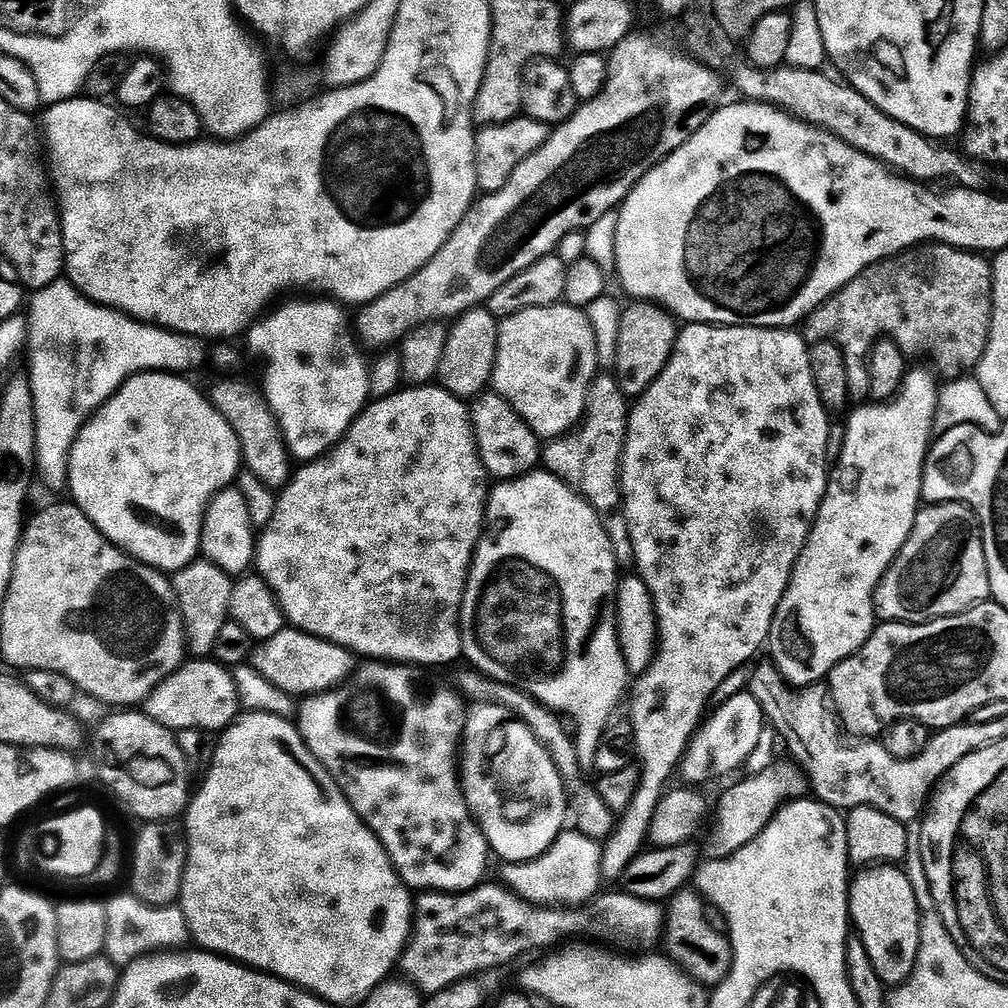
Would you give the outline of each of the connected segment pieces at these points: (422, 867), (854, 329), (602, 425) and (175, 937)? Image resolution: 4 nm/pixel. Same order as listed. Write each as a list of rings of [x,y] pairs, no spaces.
[[[364,662],[364,665],[357,667],[339,686],[319,694],[313,694],[299,705],[298,727],[300,736],[304,744],[322,762],[322,766],[336,779],[336,784],[344,792],[352,808],[360,816],[360,819],[367,824],[368,829],[380,839],[380,844],[388,851],[393,866],[399,872],[401,880],[408,885],[409,889],[424,888],[420,890],[431,890],[436,894],[459,894],[471,892],[474,888],[479,888],[485,879],[484,871],[488,868],[488,856],[490,849],[488,839],[484,837],[484,832],[480,825],[476,823],[472,811],[468,808],[468,801],[464,798],[461,777],[458,775],[458,760],[452,755],[457,755],[462,744],[464,735],[464,725],[466,723],[466,708],[460,705],[460,696],[452,688],[439,688],[436,684],[427,684],[419,676],[417,669],[412,666],[397,666],[392,662]]]
[[[929,242],[923,246],[917,246],[908,249],[907,252],[902,252],[898,256],[891,257],[886,260],[879,260],[876,264],[871,264],[866,270],[862,270],[862,274],[858,274],[844,288],[840,289],[835,296],[831,296],[829,300],[825,300],[811,316],[807,317],[806,325],[808,324],[808,332],[806,336],[812,342],[831,342],[836,344],[842,350],[842,354],[848,357],[848,375],[852,381],[853,389],[859,390],[860,387],[869,383],[867,367],[862,363],[856,364],[856,360],[867,361],[874,345],[881,338],[890,338],[893,343],[900,348],[905,357],[912,356],[929,356],[932,359],[932,364],[938,371],[944,375],[945,381],[955,380],[963,377],[965,374],[979,365],[980,360],[984,356],[985,350],[988,348],[988,335],[992,333],[992,264],[989,263],[983,255],[975,252],[969,252],[962,248],[953,248],[951,244],[938,244]]]
[[[612,374],[597,375],[588,394],[588,406],[582,423],[571,435],[565,434],[551,441],[542,452],[543,467],[564,481],[602,517],[616,563],[621,569],[631,569],[634,564],[628,520],[620,513],[620,465],[624,458],[624,440],[628,436],[629,415],[630,400],[621,390],[619,379]]]
[[[135,896],[114,898],[105,905],[107,910],[107,942],[105,953],[117,967],[124,968],[143,955],[157,950],[183,947],[188,942],[190,933],[185,922],[184,912],[178,906],[152,908],[142,903]]]

